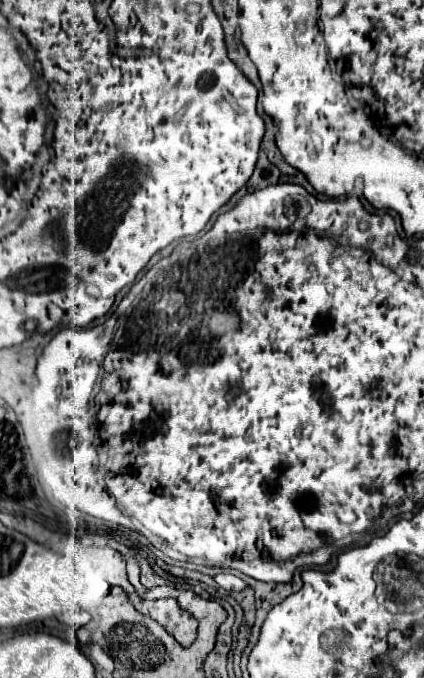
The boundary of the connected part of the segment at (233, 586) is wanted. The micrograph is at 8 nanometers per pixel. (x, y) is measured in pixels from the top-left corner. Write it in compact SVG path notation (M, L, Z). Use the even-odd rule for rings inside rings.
M218 574L218 576L214 576L214 580L216 580L224 590L236 590L236 592L240 592L240 590L246 588L246 582L244 582L242 578L234 576L234 574Z

